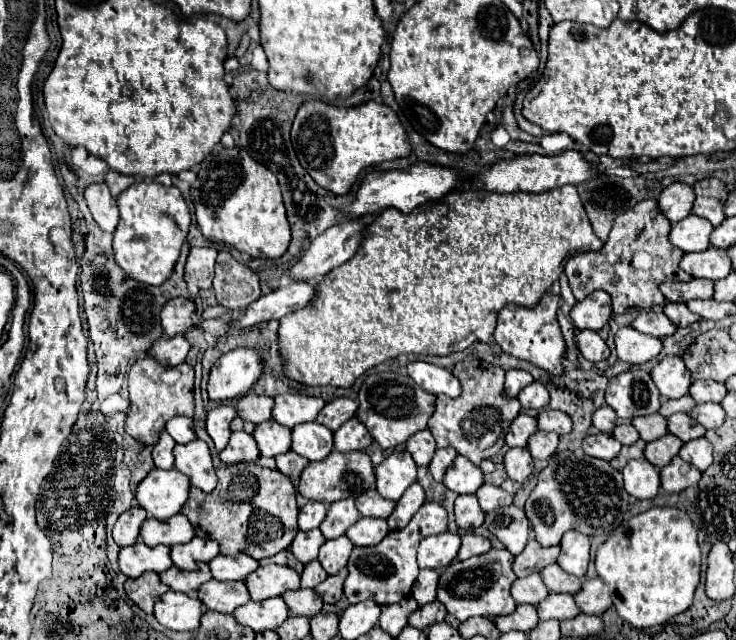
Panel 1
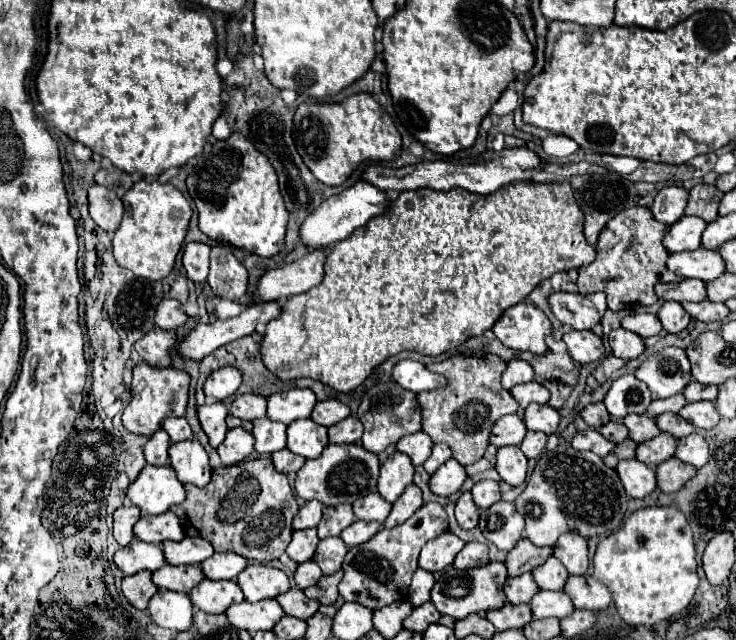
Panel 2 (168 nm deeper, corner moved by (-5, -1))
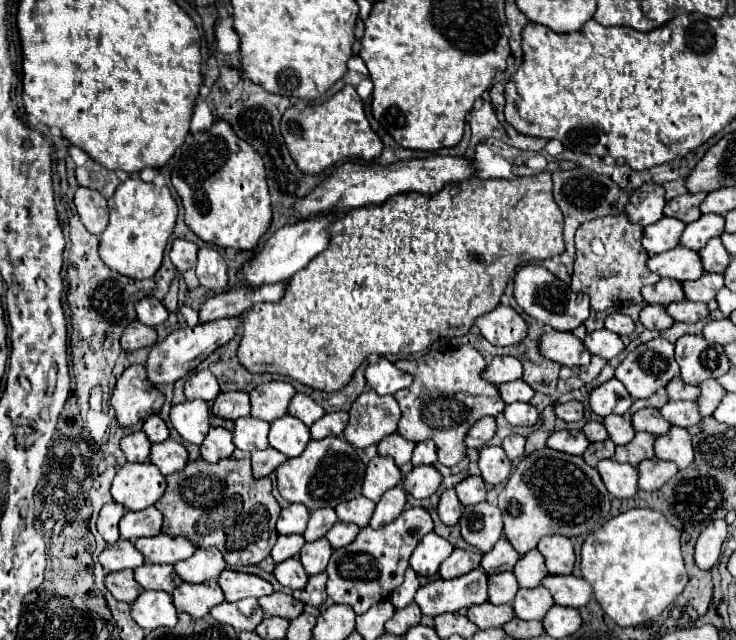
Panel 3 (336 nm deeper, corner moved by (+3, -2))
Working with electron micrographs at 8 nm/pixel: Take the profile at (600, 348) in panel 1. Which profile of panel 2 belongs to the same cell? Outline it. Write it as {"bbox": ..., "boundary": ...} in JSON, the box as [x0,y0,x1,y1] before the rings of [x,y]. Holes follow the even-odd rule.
{"bbox":[562,330,604,364],"boundary":[[[572,330],[568,334],[564,334],[562,338],[568,346],[568,352],[570,356],[580,362],[580,364],[586,364],[586,362],[598,362],[604,358],[604,342],[598,334],[594,334],[592,330]]]}

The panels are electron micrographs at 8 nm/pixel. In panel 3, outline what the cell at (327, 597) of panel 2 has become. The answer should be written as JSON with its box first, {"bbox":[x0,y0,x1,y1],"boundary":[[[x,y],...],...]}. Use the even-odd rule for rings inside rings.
{"bbox":[292,571,326,607],"boundary":[[[326,571],[312,575],[306,583],[304,589],[298,589],[292,593],[294,599],[302,601],[304,605],[312,605],[312,607],[320,607],[326,601]]]}

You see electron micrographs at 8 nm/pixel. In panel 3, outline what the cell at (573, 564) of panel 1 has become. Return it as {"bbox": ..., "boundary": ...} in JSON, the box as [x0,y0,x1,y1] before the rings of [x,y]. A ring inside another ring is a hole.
{"bbox":[538,535,576,575],"boundary":[[[548,535],[538,541],[538,551],[546,559],[546,567],[552,575],[570,575],[576,555],[574,545],[568,537],[562,535]]]}

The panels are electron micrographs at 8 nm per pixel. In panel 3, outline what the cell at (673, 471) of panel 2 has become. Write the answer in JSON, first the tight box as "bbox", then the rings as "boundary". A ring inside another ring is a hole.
{"bbox":[638,459,678,491],"boundary":[[[646,459],[638,465],[638,487],[644,491],[656,491],[660,489],[674,473],[678,467],[670,461],[662,459]]]}

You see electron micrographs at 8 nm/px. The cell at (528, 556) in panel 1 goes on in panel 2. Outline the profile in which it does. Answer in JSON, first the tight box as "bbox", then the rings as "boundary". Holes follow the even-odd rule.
{"bbox":[506,538,552,576],"boundary":[[[522,538],[506,558],[506,568],[510,576],[522,576],[524,572],[532,572],[538,568],[538,564],[544,564],[552,556],[552,548],[540,548],[536,544],[530,544],[530,540]]]}

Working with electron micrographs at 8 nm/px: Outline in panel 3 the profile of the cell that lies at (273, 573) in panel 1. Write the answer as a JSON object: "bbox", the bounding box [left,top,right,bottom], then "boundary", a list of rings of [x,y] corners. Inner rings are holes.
{"bbox":[218,569,274,601],"boundary":[[[224,569],[218,577],[218,583],[224,591],[226,601],[240,601],[244,597],[264,597],[270,595],[274,589],[268,581],[260,579],[258,575],[250,573],[240,573],[240,571],[230,571]]]}

